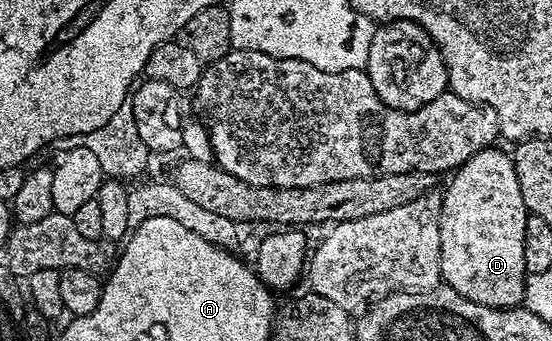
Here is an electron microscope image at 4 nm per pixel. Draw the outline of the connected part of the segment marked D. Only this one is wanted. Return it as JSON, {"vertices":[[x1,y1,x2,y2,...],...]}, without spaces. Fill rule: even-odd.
{"vertices":[[499,147,484,148,470,157,461,168,451,173,452,181,448,189,443,189,442,214,442,258,440,274,443,283,452,288,462,298,478,302,490,308,514,308,524,299,524,259,522,258,522,238,526,234,529,218,528,207,518,186,518,174,507,151,499,152]]}

